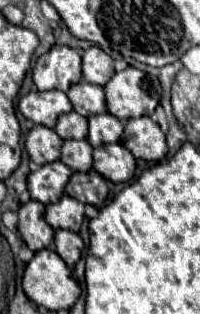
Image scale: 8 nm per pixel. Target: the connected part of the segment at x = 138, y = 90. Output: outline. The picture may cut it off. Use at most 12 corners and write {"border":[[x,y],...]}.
{"border":[[127,67],[105,85],[107,111],[127,121],[155,111],[157,77]]}

